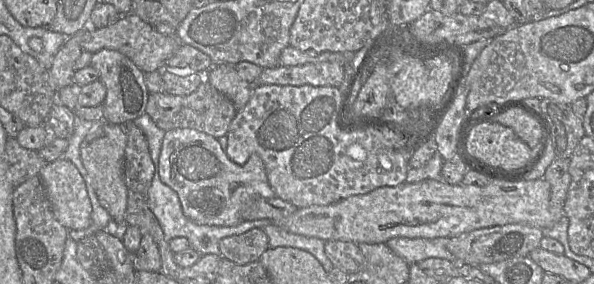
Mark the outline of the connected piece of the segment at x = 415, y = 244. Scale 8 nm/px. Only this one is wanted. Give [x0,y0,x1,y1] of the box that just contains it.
[386,237,455,264]

